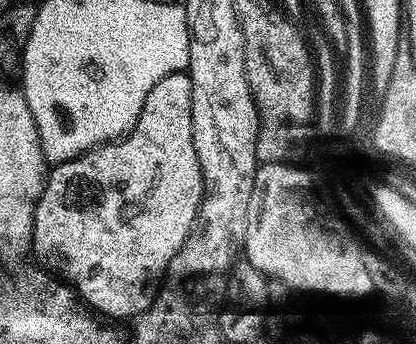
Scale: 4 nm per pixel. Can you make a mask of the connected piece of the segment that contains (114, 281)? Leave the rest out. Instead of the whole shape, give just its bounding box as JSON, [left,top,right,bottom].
[30,73,204,320]

